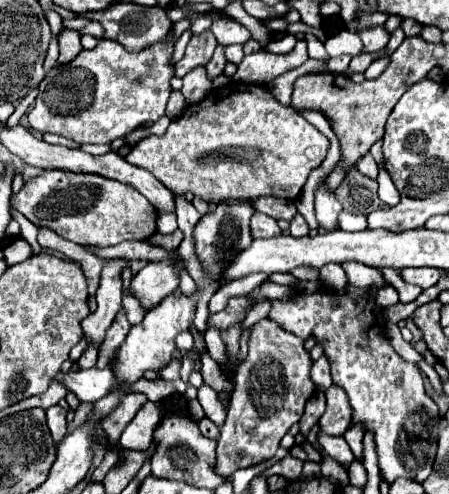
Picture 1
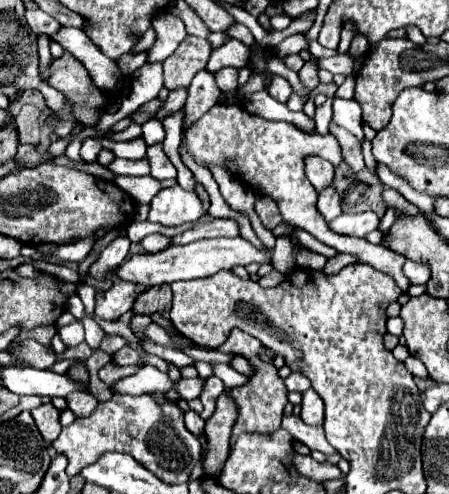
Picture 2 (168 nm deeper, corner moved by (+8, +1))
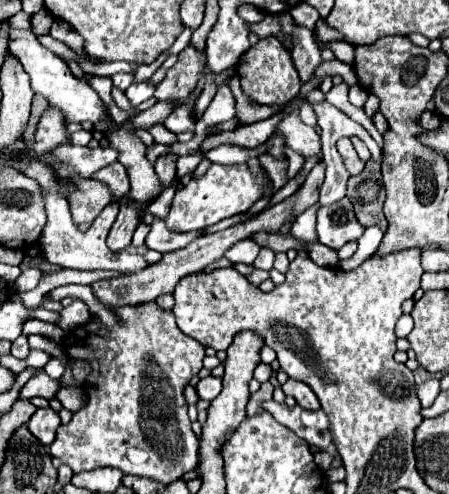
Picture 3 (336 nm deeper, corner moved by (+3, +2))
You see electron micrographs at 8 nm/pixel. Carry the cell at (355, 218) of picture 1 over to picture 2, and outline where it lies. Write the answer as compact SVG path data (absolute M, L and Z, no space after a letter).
M328 187L328 189L324 189L322 193L320 193L320 197L318 197L318 211L324 215L324 219L330 223L330 221L334 221L340 213L342 213L342 209L340 209L340 199L336 197L336 189L334 187Z

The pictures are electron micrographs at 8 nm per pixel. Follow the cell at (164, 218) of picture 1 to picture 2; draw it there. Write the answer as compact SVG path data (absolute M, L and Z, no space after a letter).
M180 185L170 189L160 189L150 203L148 221L166 227L176 227L182 223L196 221L204 215L204 207L196 193L184 191Z

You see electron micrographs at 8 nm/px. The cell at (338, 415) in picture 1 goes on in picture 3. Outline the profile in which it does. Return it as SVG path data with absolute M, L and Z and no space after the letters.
M289 378L281 388L287 396L293 396L301 408L305 408L305 410L319 410L321 408L317 396L313 394L313 390L305 382Z

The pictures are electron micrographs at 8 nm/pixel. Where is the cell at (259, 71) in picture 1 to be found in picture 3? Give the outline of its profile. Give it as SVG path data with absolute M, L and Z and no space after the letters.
M295 26L291 36L293 36L293 44L295 44L295 48L291 52L293 64L301 76L301 82L309 82L315 76L315 70L319 68L319 64L323 62L321 50L313 38L313 30Z

